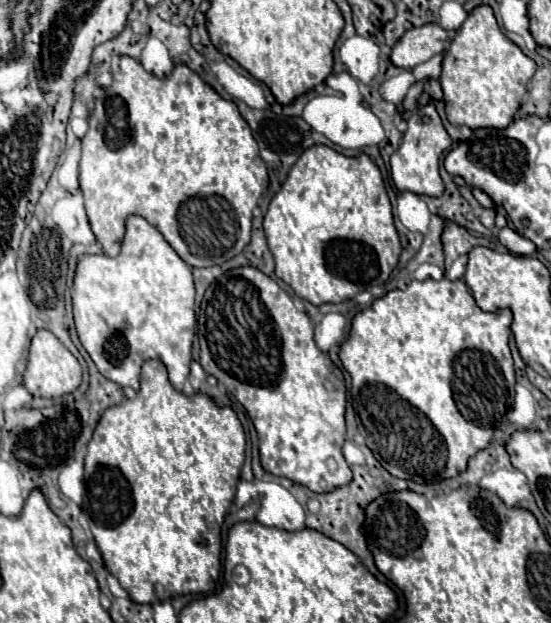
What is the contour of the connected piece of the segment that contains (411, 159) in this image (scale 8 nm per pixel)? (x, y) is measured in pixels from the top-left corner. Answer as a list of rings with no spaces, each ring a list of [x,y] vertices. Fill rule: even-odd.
[[[429,103],[425,107],[417,107],[407,119],[407,131],[401,139],[401,147],[391,155],[391,177],[399,191],[411,191],[415,195],[439,197],[443,193],[443,181],[439,175],[439,157],[443,151],[451,147],[451,137],[445,131],[441,117],[435,107]]]

